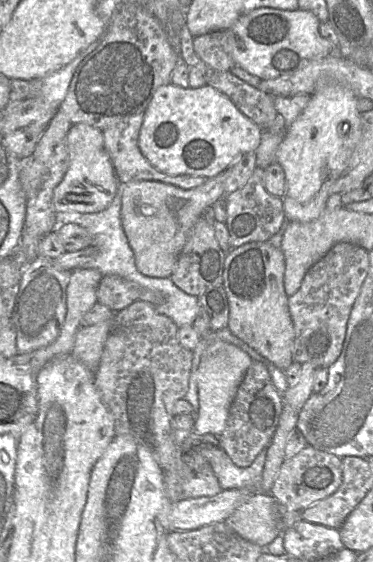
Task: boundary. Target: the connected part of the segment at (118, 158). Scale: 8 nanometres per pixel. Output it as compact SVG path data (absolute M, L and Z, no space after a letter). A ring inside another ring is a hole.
M145 112L136 113L117 122L116 124L111 124L102 131L105 148L110 156L119 182L125 184L132 181L155 180L175 185L183 189L193 189L206 182L207 178L201 176L171 175L164 173L150 163L139 147L139 135L144 116Z

